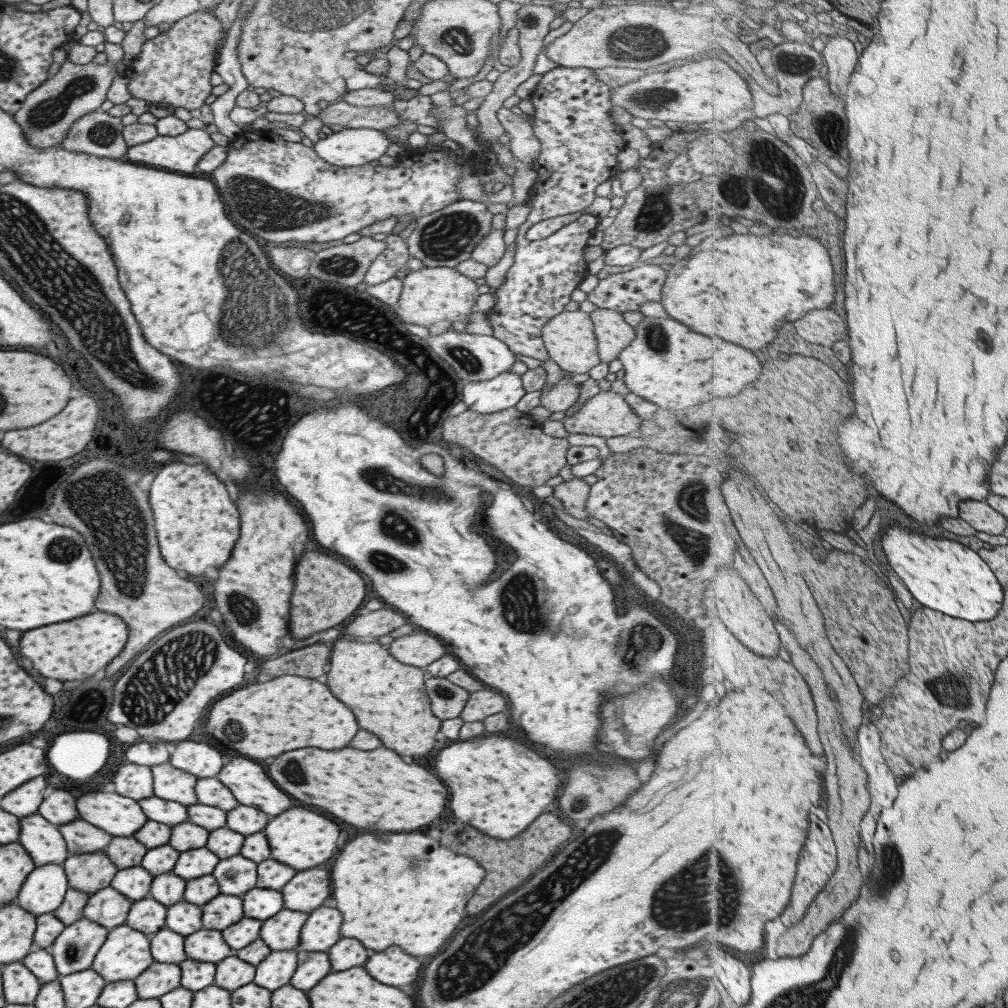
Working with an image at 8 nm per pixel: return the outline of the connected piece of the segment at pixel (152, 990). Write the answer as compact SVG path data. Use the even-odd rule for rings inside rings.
M152 962L136 980L139 999L160 999L164 994L181 986L181 969L178 964Z

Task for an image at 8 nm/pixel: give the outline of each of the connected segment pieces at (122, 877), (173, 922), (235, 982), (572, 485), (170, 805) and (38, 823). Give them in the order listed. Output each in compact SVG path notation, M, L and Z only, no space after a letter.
M140 866L118 870L112 879L111 886L126 895L132 902L146 898L150 894L155 876Z
M184 900L167 907L165 926L170 930L188 936L203 928L203 908Z
M236 954L216 964L215 980L213 984L230 992L250 984L255 980L255 967L246 963Z
M574 477L572 482L563 482L554 488L554 496L564 505L564 511L576 520L586 520L586 501L590 486L582 478Z
M152 795L138 802L148 819L167 824L170 827L189 820L187 806L179 802L167 801Z
M40 813L19 819L21 826L18 842L30 855L36 867L60 864L70 856L59 828L50 824Z

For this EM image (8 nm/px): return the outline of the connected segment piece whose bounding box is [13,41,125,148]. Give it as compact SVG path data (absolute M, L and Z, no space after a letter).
M105 41L105 53L108 63L76 65L68 60L52 78L47 78L37 89L27 94L22 106L13 114L14 120L21 126L26 141L36 148L60 146L66 139L66 132L85 114L100 108L107 100L107 92L112 79L118 74L118 66L125 64L123 48L119 44Z

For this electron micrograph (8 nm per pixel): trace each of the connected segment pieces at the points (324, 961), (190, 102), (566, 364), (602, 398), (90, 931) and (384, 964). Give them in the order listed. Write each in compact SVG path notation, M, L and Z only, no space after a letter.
M297 952L297 970L289 982L298 990L312 990L326 974L330 974L330 960L327 952Z
M199 10L171 23L168 32L144 41L140 54L124 71L131 96L151 104L162 102L189 111L200 108L213 89L210 76L215 72L215 63L224 35L220 20L210 12Z
M580 309L576 311L562 311L553 316L542 327L542 340L551 360L554 360L563 371L571 374L589 373L594 366L601 362L598 352L598 341L594 332L591 316Z
M600 391L570 417L562 420L572 434L590 434L610 438L628 436L639 430L641 418L630 408L625 397L614 391Z
M86 917L65 926L49 948L56 972L66 976L91 969L108 933L109 929Z
M392 946L370 956L366 962L366 970L372 978L376 978L378 982L386 982L388 986L412 986L420 978L422 962Z

